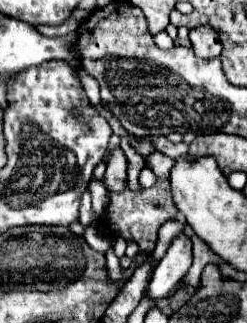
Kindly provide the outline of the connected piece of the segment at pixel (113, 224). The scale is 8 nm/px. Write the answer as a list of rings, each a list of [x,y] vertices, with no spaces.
[[[159,179],[155,187],[151,189],[143,189],[141,193],[133,193],[133,191],[125,191],[125,193],[111,193],[111,203],[105,211],[105,227],[109,229],[111,235],[121,235],[127,237],[127,241],[135,241],[139,251],[145,255],[153,253],[155,247],[155,237],[157,237],[157,229],[169,219],[169,217],[177,217],[177,207],[171,199],[171,191],[169,191],[169,181],[167,179]]]

